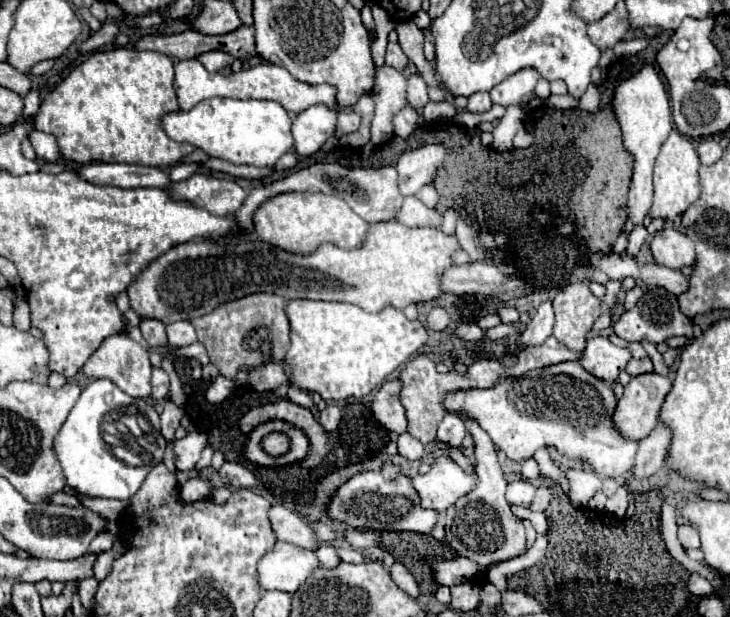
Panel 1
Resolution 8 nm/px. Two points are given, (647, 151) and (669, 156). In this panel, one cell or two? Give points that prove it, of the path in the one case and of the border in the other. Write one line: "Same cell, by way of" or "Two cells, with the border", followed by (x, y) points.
Two cells, with the border (649, 215), (649, 207), (651, 207), (653, 202), (653, 169), (655, 161), (665, 139), (675, 129)

